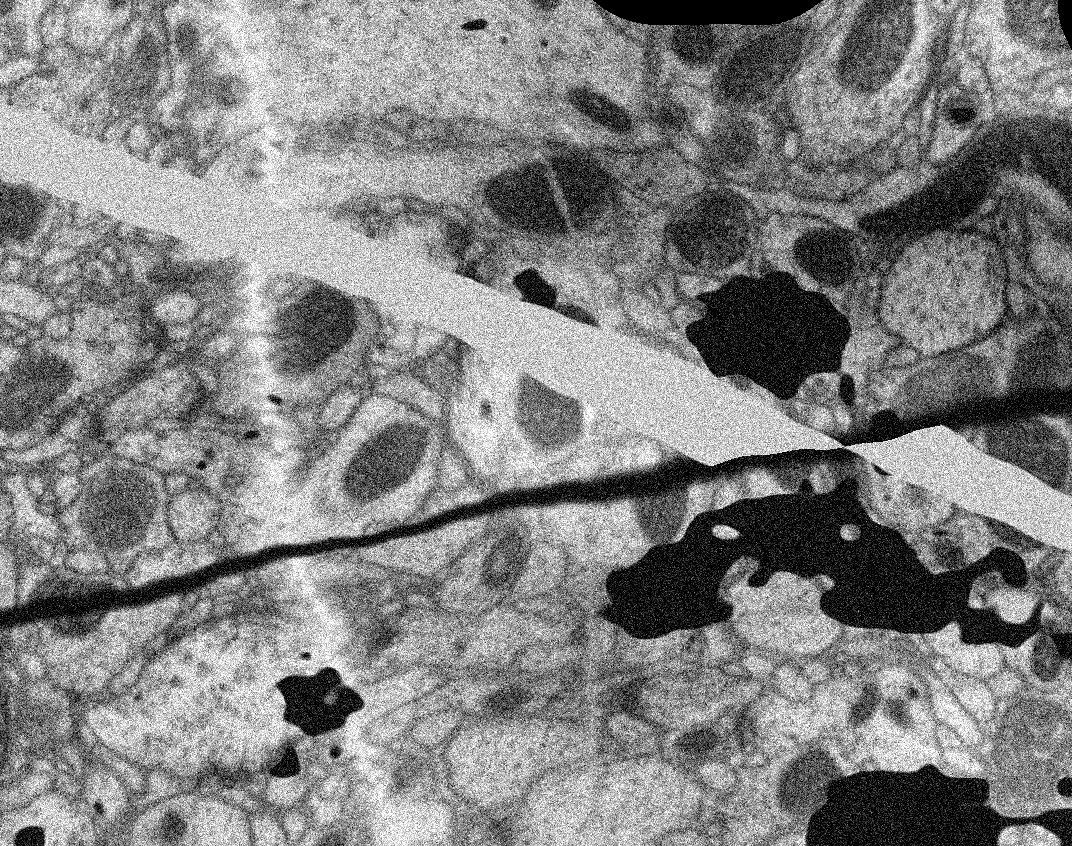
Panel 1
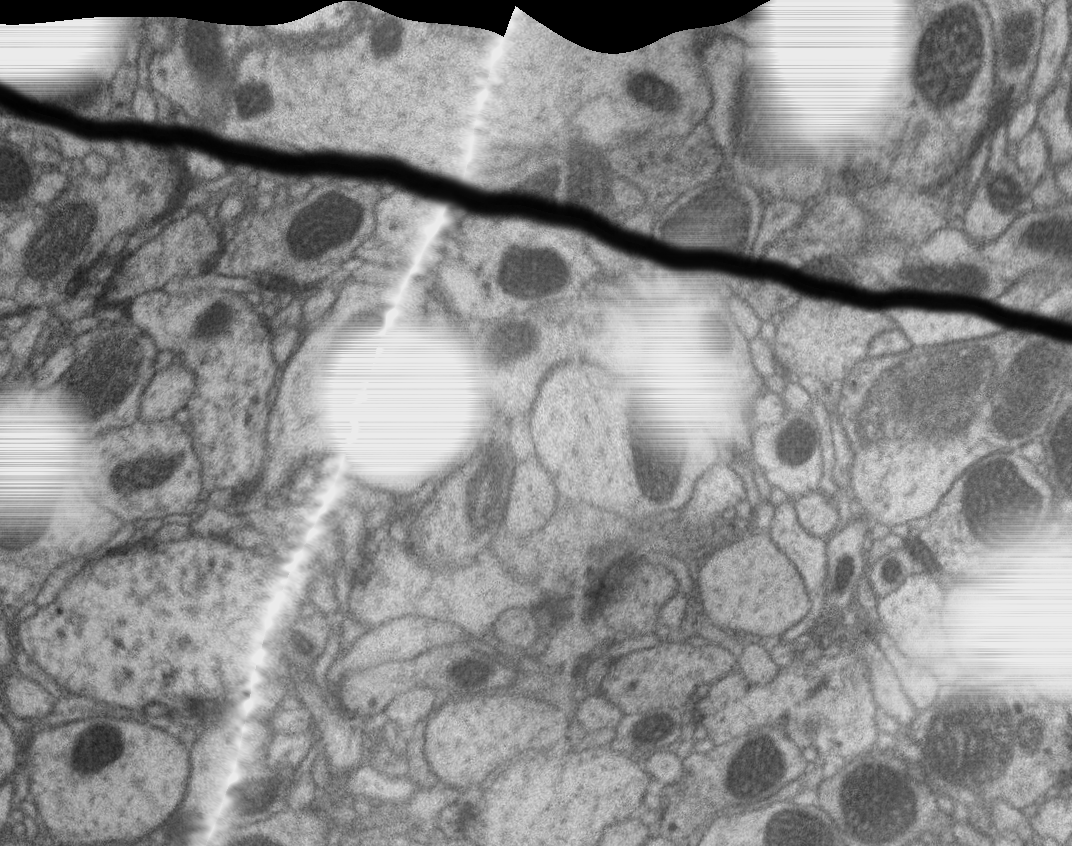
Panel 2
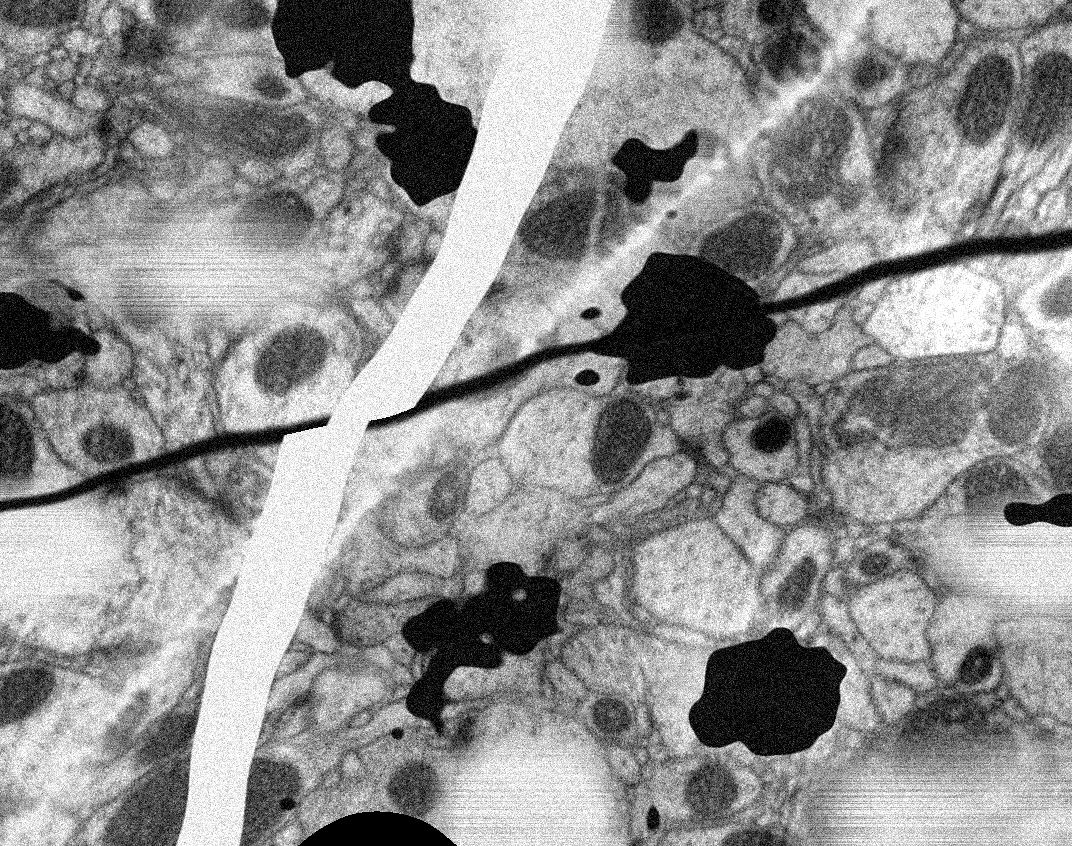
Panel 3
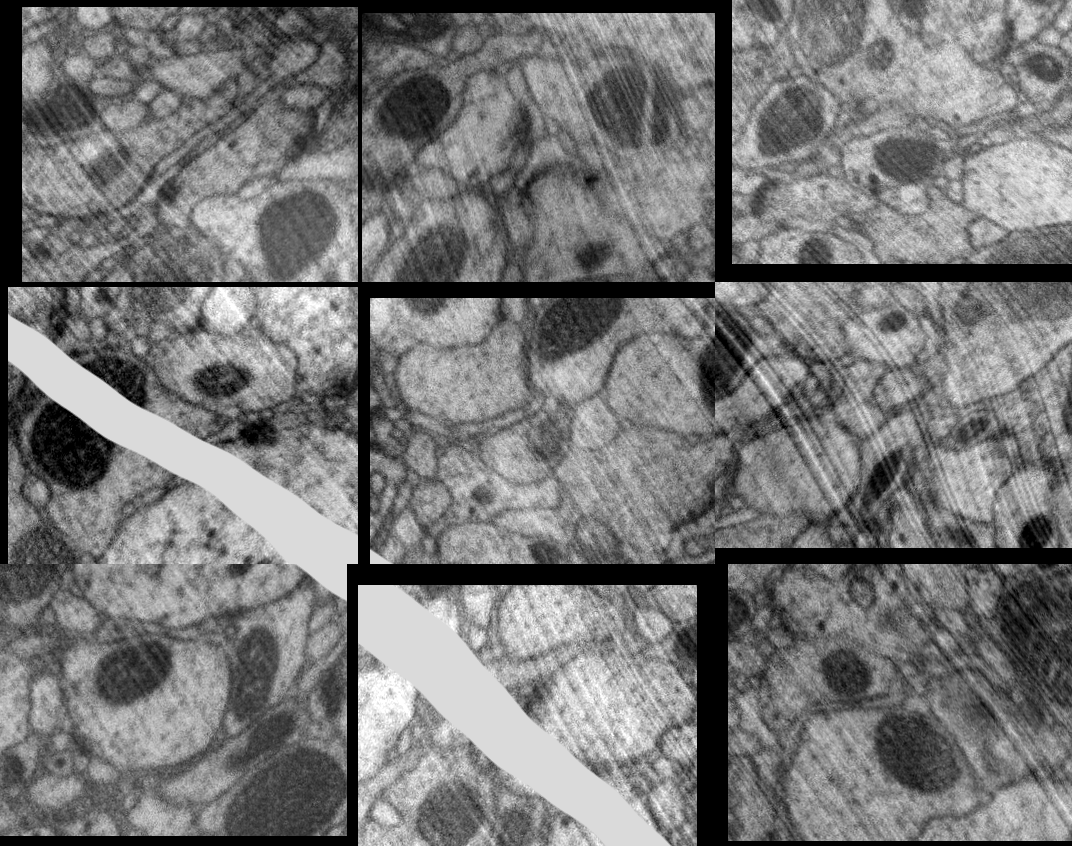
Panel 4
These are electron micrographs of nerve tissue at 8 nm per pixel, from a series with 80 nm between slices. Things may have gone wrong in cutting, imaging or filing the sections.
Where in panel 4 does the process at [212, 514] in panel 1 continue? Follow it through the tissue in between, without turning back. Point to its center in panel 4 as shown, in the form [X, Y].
[226, 310]

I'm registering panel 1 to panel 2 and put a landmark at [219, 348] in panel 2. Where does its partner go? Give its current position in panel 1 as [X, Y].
[231, 482]

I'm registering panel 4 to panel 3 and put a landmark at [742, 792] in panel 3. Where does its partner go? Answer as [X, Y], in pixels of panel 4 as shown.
[874, 667]

